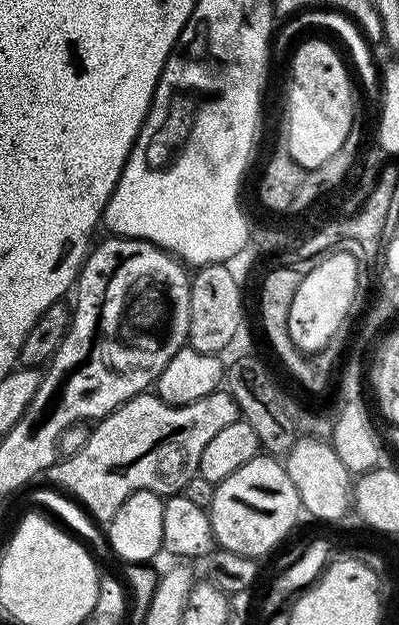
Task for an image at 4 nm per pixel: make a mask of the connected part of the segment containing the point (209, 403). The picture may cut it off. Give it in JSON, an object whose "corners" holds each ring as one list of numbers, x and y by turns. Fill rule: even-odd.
{"corners":[[146,391,123,403,113,413,102,417,90,428,89,438,79,451,69,456,62,456,46,469,43,477,52,488,64,491,70,498,76,499,83,506,90,518,97,523,108,523,113,520,115,511,135,491,160,493,162,498,180,494,185,484,198,476,199,459,203,459,203,450,207,443,231,423,239,419,237,404,228,391,218,391,195,399,195,403,186,405,169,405,156,392]]}

